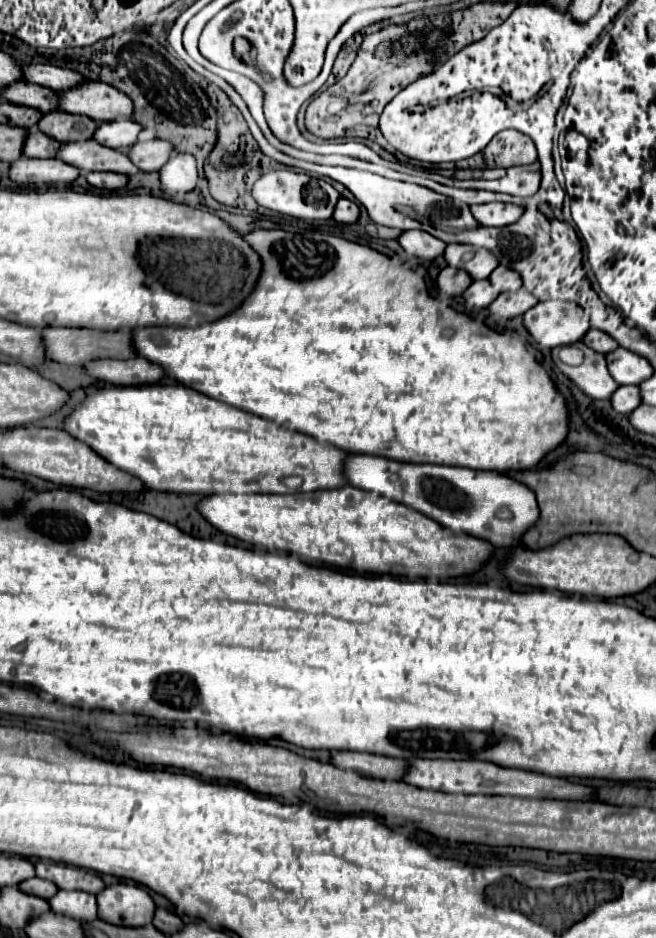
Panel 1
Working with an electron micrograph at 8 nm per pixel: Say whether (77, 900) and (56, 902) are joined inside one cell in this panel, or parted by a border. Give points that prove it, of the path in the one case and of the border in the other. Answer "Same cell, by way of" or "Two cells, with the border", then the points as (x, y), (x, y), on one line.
Same cell, by way of (66, 899)

